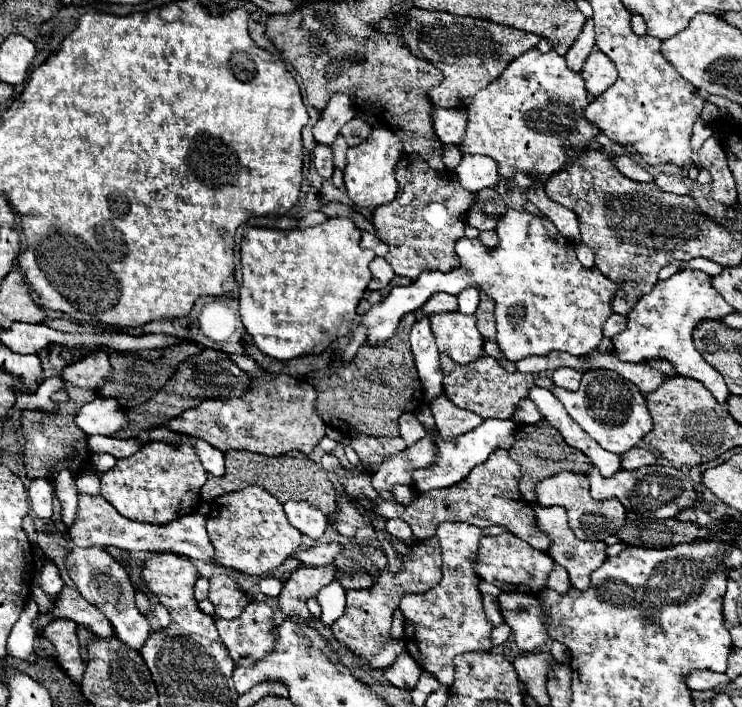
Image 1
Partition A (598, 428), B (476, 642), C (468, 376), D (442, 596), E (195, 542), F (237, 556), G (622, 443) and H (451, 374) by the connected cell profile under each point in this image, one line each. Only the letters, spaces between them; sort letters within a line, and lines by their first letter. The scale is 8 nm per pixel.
A G
B D
C H
E
F

